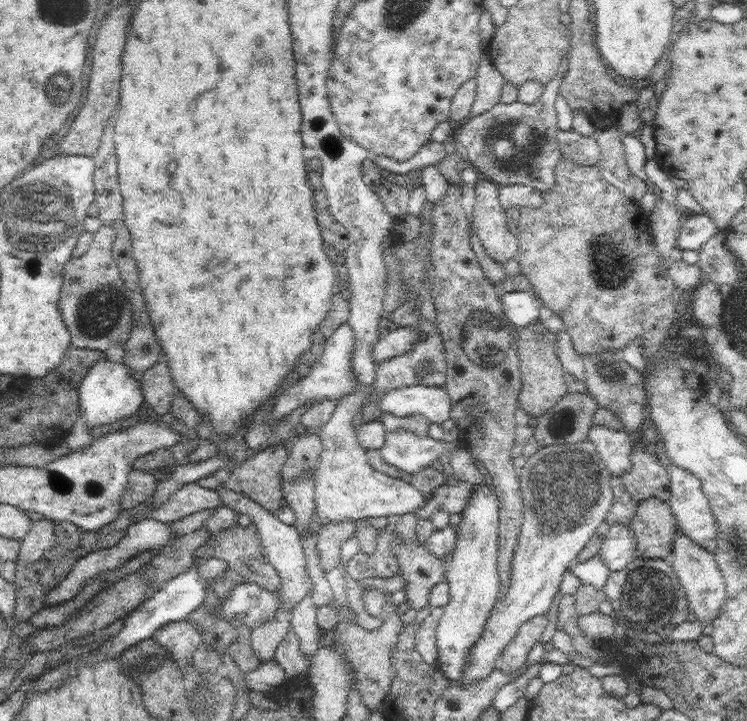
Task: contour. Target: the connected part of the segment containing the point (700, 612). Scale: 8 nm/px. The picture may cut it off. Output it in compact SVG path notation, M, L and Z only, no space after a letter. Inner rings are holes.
M675 530L675 540L673 540L671 554L669 554L669 564L677 574L679 586L685 594L685 600L689 602L689 610L697 616L697 620L701 624L711 624L711 620L715 620L723 612L723 606L725 606L725 582L723 582L723 576L717 568L715 556L711 552L707 552L705 548L701 548L699 544L695 544L689 536Z

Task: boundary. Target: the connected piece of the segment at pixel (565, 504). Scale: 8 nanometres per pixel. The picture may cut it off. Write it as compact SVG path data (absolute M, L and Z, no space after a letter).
M589 438L585 442L539 448L517 474L523 498L523 522L511 560L511 584L507 594L493 604L483 634L471 646L463 676L457 680L459 686L485 680L497 668L499 656L515 640L519 628L535 616L547 616L549 604L559 592L563 572L577 560L593 532L605 524L605 516L613 504L611 474Z

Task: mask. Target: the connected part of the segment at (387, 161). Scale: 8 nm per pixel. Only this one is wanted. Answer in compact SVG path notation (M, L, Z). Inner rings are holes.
M429 140L427 144L423 144L423 148L407 162L397 162L393 158L387 158L383 154L373 154L371 160L375 162L377 168L381 170L387 170L387 172L393 172L393 174L407 174L411 170L417 170L417 168L427 168L427 166L437 166L445 156L445 150L443 150L443 144L439 142L433 142Z

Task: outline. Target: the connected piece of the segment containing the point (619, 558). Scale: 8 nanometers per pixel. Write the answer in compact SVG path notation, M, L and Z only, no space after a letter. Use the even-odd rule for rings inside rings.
M611 526L607 536L603 538L603 544L601 544L601 550L599 550L599 556L601 556L601 562L611 570L623 570L633 558L635 558L635 534L631 532L629 526Z

